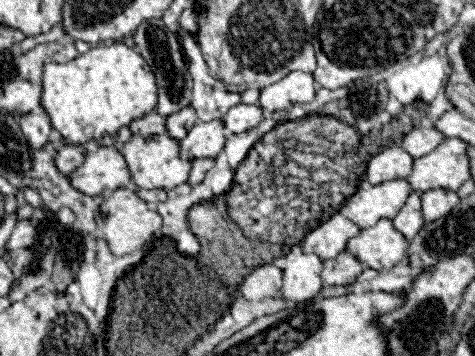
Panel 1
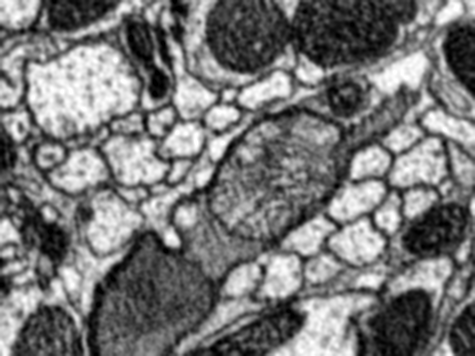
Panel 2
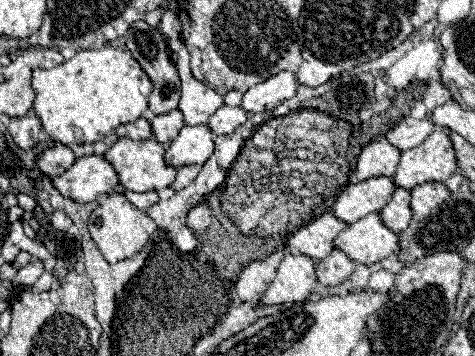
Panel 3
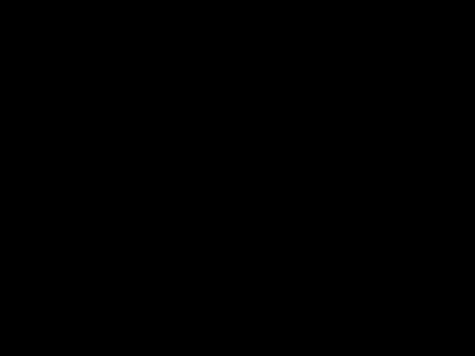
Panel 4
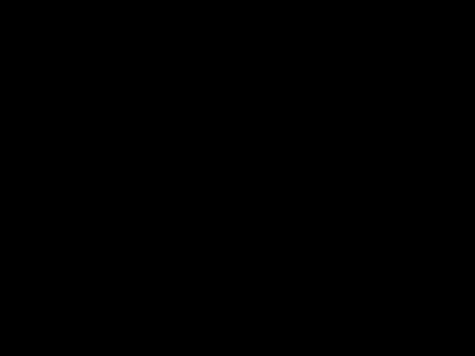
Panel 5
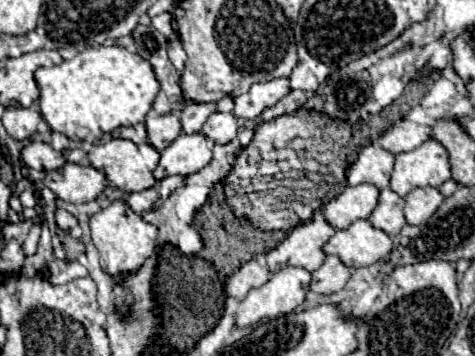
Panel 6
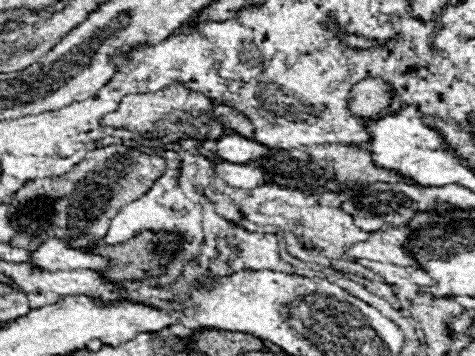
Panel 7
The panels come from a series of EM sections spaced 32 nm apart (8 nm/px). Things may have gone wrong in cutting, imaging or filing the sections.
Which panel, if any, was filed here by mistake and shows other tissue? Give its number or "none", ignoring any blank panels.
7

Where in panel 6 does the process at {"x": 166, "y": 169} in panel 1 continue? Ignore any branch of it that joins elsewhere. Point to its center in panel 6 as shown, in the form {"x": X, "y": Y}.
{"x": 129, "y": 167}

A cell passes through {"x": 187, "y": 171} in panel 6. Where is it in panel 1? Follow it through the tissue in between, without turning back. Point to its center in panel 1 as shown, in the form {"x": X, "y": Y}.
{"x": 205, "y": 141}

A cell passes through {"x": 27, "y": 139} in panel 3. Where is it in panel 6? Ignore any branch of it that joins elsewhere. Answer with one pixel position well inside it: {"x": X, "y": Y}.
{"x": 21, "y": 122}

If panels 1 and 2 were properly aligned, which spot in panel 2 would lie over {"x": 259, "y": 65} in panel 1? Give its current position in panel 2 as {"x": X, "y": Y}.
{"x": 240, "y": 62}

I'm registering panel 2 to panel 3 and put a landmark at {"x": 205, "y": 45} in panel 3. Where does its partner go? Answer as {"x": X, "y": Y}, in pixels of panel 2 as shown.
{"x": 199, "y": 43}

